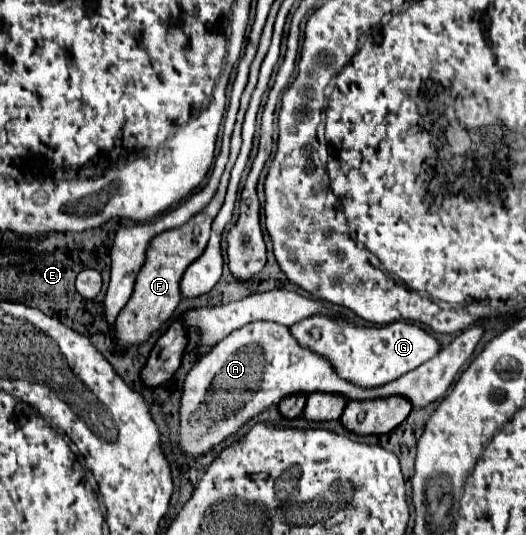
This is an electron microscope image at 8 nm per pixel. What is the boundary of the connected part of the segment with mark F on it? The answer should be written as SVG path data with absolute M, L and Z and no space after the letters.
M234 127L232 147L230 147L230 161L232 163L226 165L220 187L218 187L216 195L212 197L212 201L200 213L190 217L184 225L180 225L176 229L170 229L170 231L164 231L150 241L148 251L146 251L146 261L144 261L144 265L142 265L138 277L136 277L134 293L132 293L130 301L126 303L126 307L120 311L120 315L116 319L116 339L118 339L122 349L130 349L130 347L138 347L140 343L146 343L174 315L174 309L180 303L180 279L182 279L186 267L192 261L196 261L208 245L210 225L212 225L216 213L220 211L220 207L224 203L226 185L228 185L228 179L230 179L230 169L232 169L232 165L238 157L238 151L240 151L240 129Z

